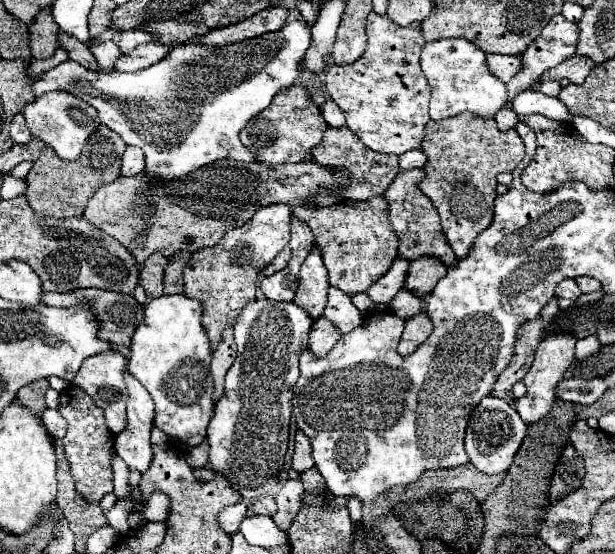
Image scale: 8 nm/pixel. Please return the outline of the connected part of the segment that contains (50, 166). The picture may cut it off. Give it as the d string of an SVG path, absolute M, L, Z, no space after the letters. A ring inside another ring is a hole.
M99 126L97 132L89 138L85 144L85 152L81 152L79 160L65 162L55 156L51 148L45 148L41 152L41 158L35 160L35 166L27 174L27 200L33 212L41 216L53 216L53 218L73 218L81 216L87 200L97 192L101 184L109 184L119 178L119 166L121 166L121 154L125 150L125 142L117 132L111 128Z

